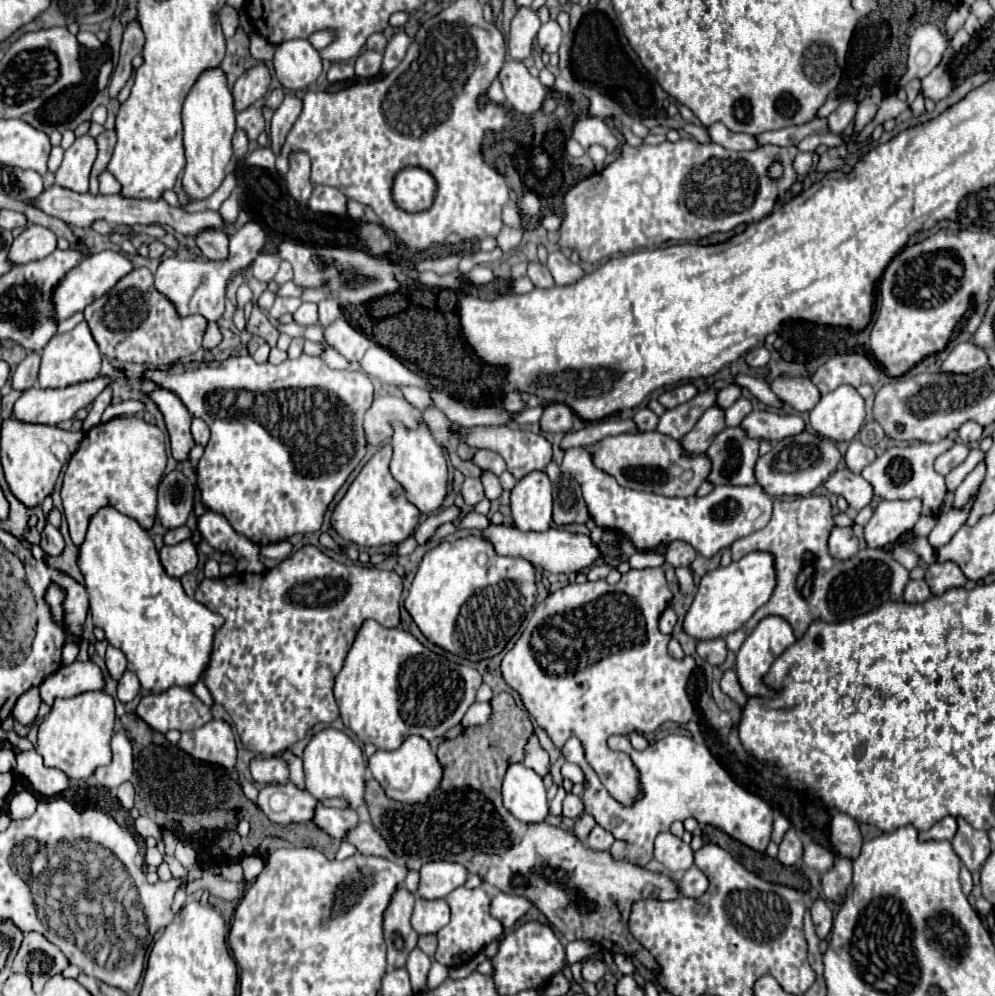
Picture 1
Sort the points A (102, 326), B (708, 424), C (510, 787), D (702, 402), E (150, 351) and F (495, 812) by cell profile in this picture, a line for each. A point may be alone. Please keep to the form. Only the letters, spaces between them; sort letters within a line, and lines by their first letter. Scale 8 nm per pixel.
A E
B
C
D
F

